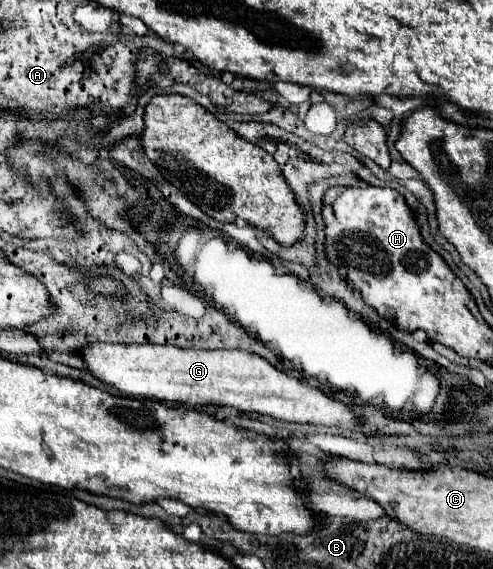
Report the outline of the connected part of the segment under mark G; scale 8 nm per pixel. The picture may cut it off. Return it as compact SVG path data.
M92 344L82 350L88 370L102 382L132 398L156 398L188 406L232 406L240 412L258 412L290 422L356 428L356 416L342 402L328 398L318 388L276 370L262 356L246 350L194 350L156 344Z

